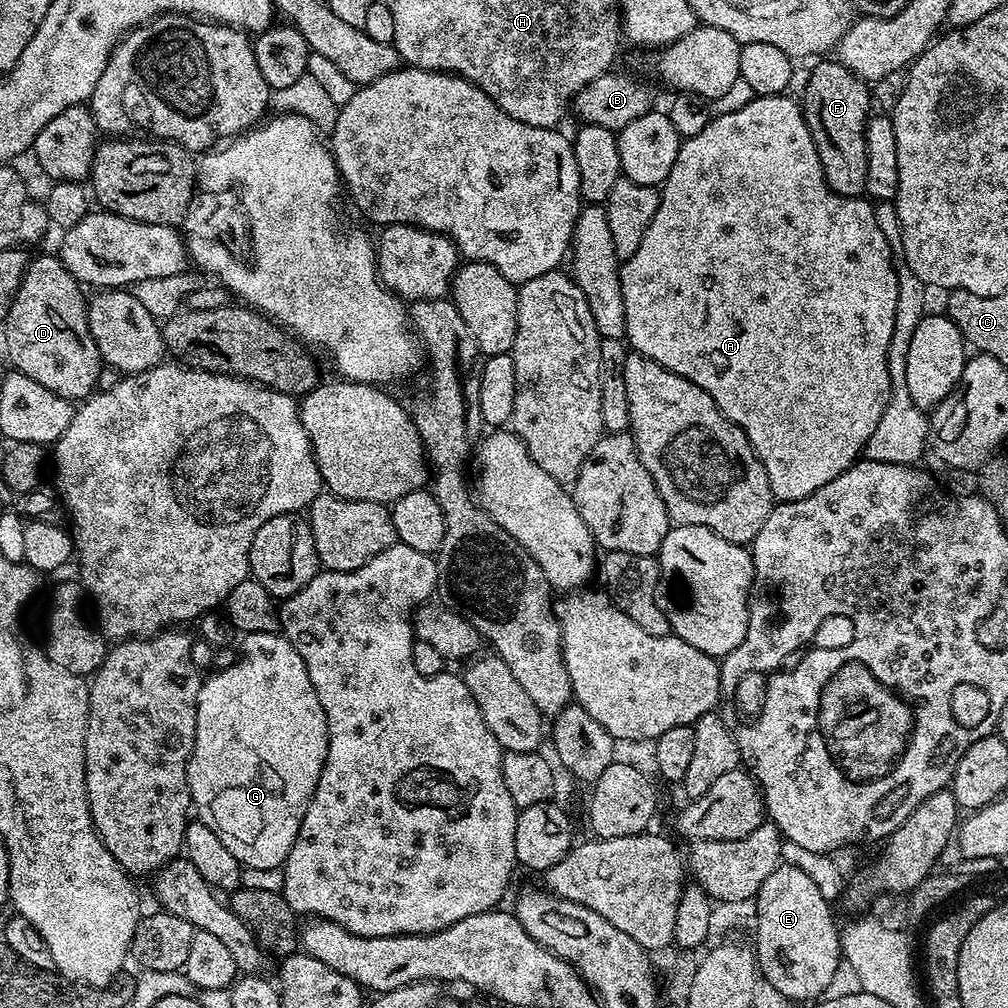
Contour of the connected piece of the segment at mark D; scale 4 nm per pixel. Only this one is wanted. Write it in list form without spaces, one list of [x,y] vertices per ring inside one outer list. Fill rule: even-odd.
[[[59,255],[29,259],[22,282],[8,307],[4,328],[4,348],[15,371],[54,390],[62,398],[83,401],[97,391],[100,351],[90,334],[85,289],[66,270]]]

